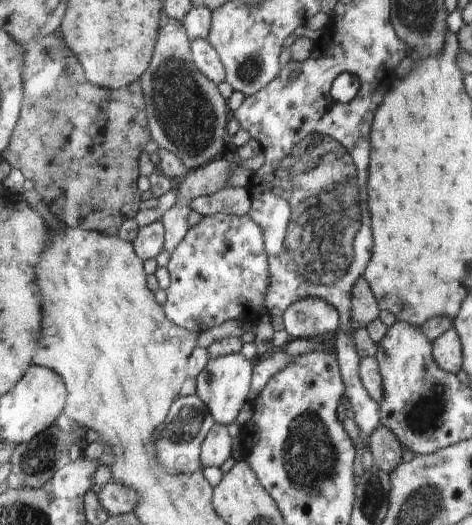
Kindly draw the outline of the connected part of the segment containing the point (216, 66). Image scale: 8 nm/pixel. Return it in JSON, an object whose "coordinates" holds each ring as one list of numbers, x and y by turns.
{"coordinates":[[195,39,190,41,190,51,195,65,207,79,215,85,225,79,225,69,219,59,215,48,209,43,208,39]]}

